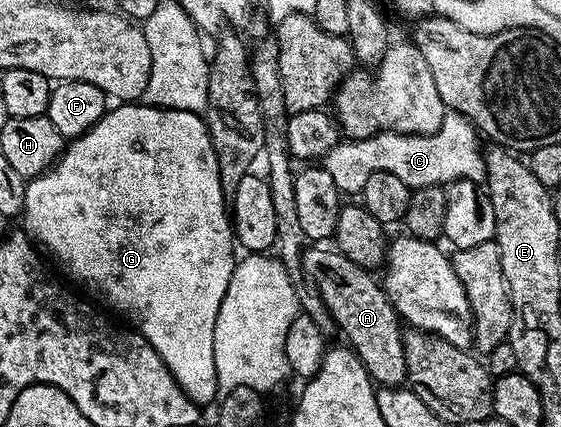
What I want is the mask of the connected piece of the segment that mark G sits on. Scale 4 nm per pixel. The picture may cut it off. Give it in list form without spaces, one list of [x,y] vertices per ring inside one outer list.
[[[119,104],[116,107],[116,110],[115,107],[108,109],[107,113],[103,115],[103,119],[97,124],[93,124],[93,128],[89,128],[89,132],[74,139],[59,155],[51,169],[28,181],[21,222],[28,226],[26,229],[29,231],[30,237],[44,251],[47,249],[67,269],[68,276],[73,281],[80,282],[92,294],[90,297],[96,303],[104,302],[108,306],[108,308],[106,307],[108,311],[116,310],[120,314],[120,316],[118,315],[120,319],[128,318],[128,320],[123,320],[138,330],[141,336],[145,336],[145,340],[149,340],[149,344],[153,344],[157,356],[161,356],[161,360],[165,360],[169,372],[173,372],[181,389],[195,401],[196,406],[206,408],[211,401],[214,403],[221,394],[219,365],[215,363],[213,356],[213,332],[217,324],[217,312],[221,308],[221,300],[225,300],[225,292],[229,288],[231,273],[235,271],[237,261],[237,253],[235,254],[237,243],[233,237],[229,203],[224,200],[221,192],[221,176],[217,168],[215,149],[207,131],[206,121],[198,114],[183,110],[163,109],[148,104]]]

